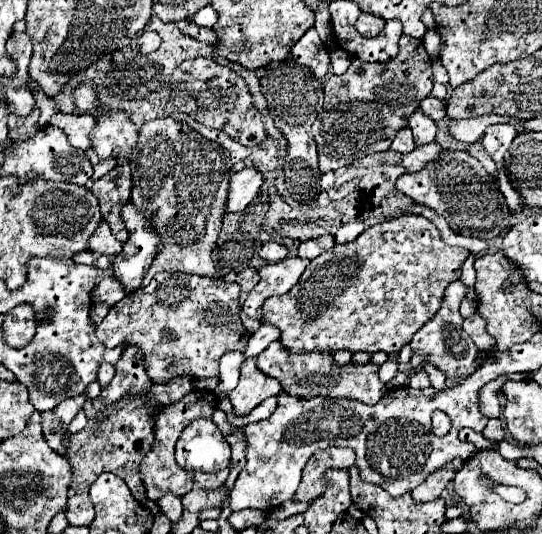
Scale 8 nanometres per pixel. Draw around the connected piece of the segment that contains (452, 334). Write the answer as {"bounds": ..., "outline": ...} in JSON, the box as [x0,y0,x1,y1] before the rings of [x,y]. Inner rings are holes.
{"bounds":[409,281,477,379],"outline":[[[455,281],[447,287],[443,303],[439,307],[439,311],[413,335],[413,341],[409,343],[413,349],[413,357],[411,357],[411,367],[421,367],[423,361],[431,361],[433,365],[437,365],[449,379],[455,377],[467,377],[477,369],[477,347],[471,341],[471,337],[463,331],[461,323],[463,317],[459,313],[459,303],[463,301],[467,293],[467,287],[461,281]]]}

